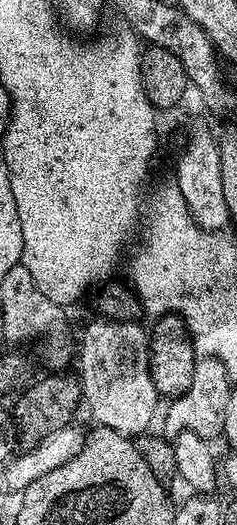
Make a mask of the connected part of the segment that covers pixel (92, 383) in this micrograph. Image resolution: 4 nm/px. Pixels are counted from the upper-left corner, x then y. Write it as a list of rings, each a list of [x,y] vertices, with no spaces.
[[[94,318],[94,321],[82,332],[82,345],[76,348],[77,375],[82,381],[82,399],[84,408],[90,411],[95,425],[111,428],[120,434],[138,438],[147,431],[154,420],[154,411],[158,408],[160,397],[156,386],[152,386],[150,373],[150,338],[147,329],[141,328],[138,322],[120,322],[105,318]]]

